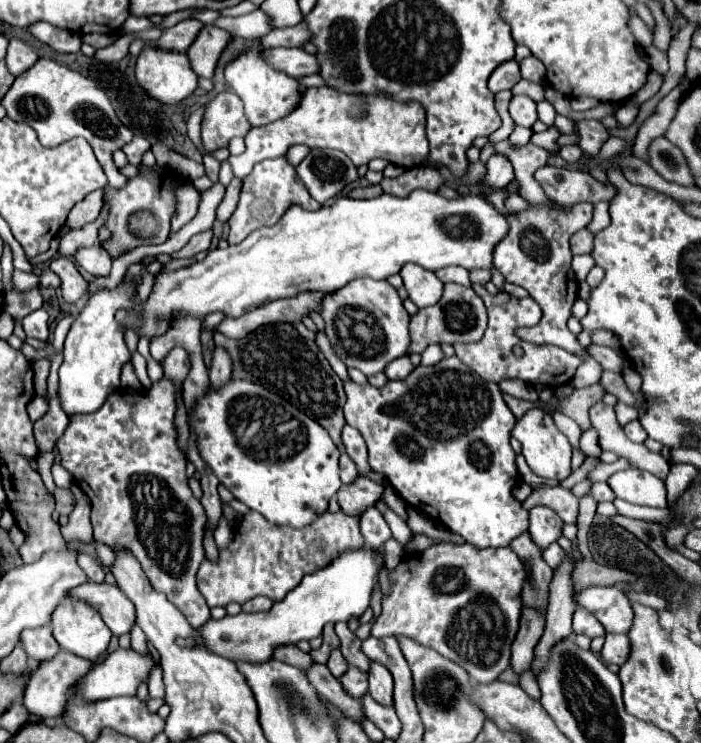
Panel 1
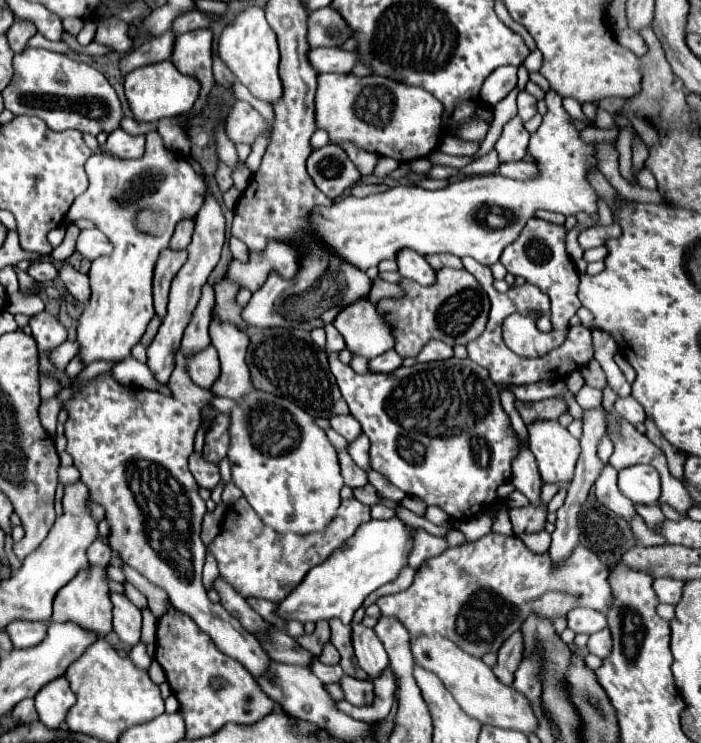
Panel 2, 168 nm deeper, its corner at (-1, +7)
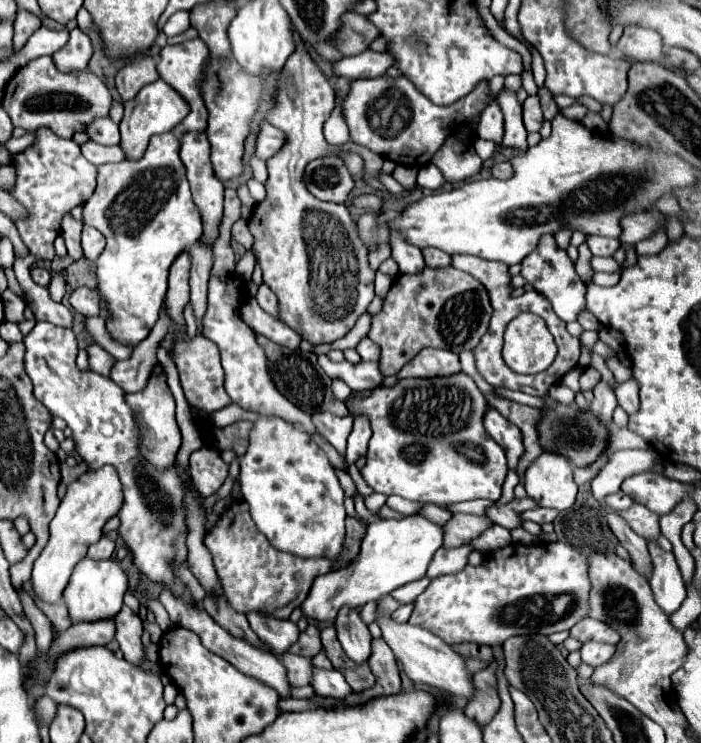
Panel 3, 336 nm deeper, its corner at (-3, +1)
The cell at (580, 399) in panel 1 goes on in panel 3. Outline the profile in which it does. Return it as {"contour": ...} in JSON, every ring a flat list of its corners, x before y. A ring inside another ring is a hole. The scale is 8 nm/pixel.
{"contour":[[486,395,488,403,498,409,510,423,514,423,520,431,522,431,522,437,524,437,524,447,526,447,526,453,524,457,520,459,520,467,518,467,518,473,520,473,520,481,522,481,522,475,526,471,526,467,540,455,542,447,540,447,540,435,538,435,538,423,540,419,544,417,540,409,534,409,534,407,528,407,528,405,520,405,516,401,510,401,510,399,504,399,504,397,494,397,494,395]]}

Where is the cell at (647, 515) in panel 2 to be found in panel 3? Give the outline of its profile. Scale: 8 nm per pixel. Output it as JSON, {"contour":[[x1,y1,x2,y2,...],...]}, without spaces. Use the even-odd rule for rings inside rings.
{"contour":[[618,491,618,493,614,493,614,495,610,495,610,499,606,499,606,503,610,505,610,507,614,507,614,509,628,509,634,501,626,495,626,493,622,493,622,491]]}

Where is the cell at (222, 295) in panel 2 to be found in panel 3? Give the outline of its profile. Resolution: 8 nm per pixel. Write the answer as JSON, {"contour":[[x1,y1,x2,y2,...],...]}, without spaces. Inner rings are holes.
{"contour":[[256,335,258,343,262,345,264,353,266,353,266,359,268,359,268,371,270,371,270,377,276,385,276,389,288,399,292,401,296,407,300,407,302,411,314,415,314,413,320,413,320,411,330,411,338,417,346,417,348,415,348,409,342,401,338,401,332,393,332,379,326,375,326,373,318,373,312,363,308,361,308,357,304,357,300,351,290,351,288,347,282,347,262,335]]}

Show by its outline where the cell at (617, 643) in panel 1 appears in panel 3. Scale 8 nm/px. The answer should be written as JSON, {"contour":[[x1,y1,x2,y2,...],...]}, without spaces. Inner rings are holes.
{"contour":[[588,641,582,645,580,653,582,653,582,661,592,665,592,667,598,667,598,665,604,665,612,655,614,655,616,647,614,645,608,645,608,643,596,643,596,641]]}

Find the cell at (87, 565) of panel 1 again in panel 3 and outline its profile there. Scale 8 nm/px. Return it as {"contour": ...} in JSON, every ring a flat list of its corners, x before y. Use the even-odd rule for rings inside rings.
{"contour":[[102,537,98,543,94,543,94,545,88,549,88,557,90,557,90,559,96,559,96,561,106,561,106,559,112,557,114,547,116,547,114,541]]}

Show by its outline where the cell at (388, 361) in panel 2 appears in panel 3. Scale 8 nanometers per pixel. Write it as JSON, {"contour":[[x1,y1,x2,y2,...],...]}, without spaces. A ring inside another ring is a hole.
{"contour":[[328,355,318,356,318,365,324,369,332,379,340,377,352,391,364,391,364,389,374,389,382,385,384,375,378,367,378,363,358,363,352,365,348,361,344,363,332,363]]}

